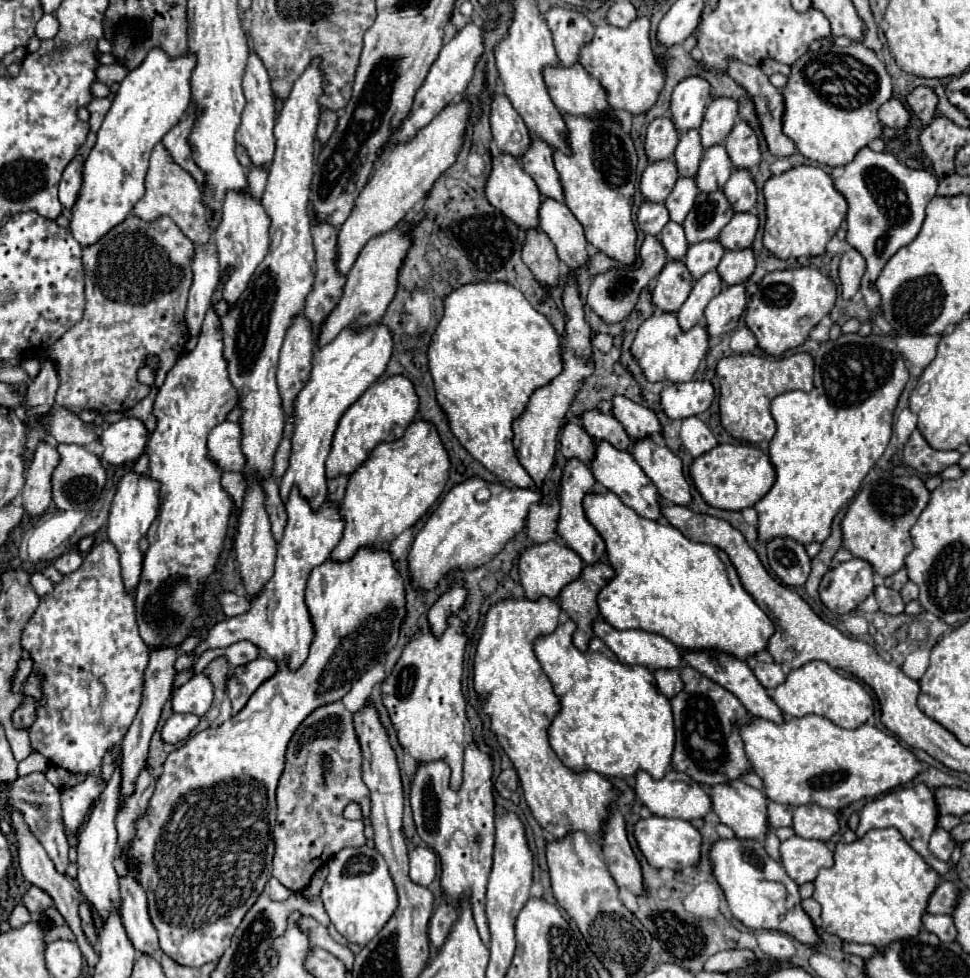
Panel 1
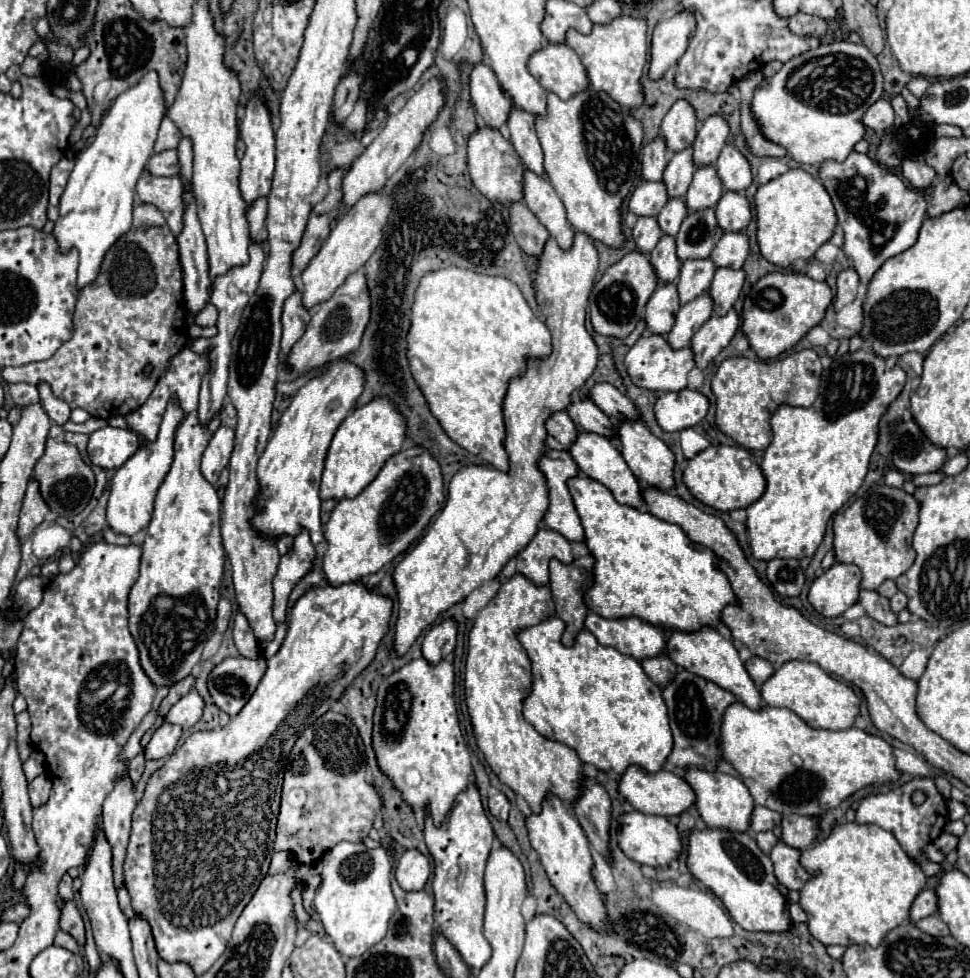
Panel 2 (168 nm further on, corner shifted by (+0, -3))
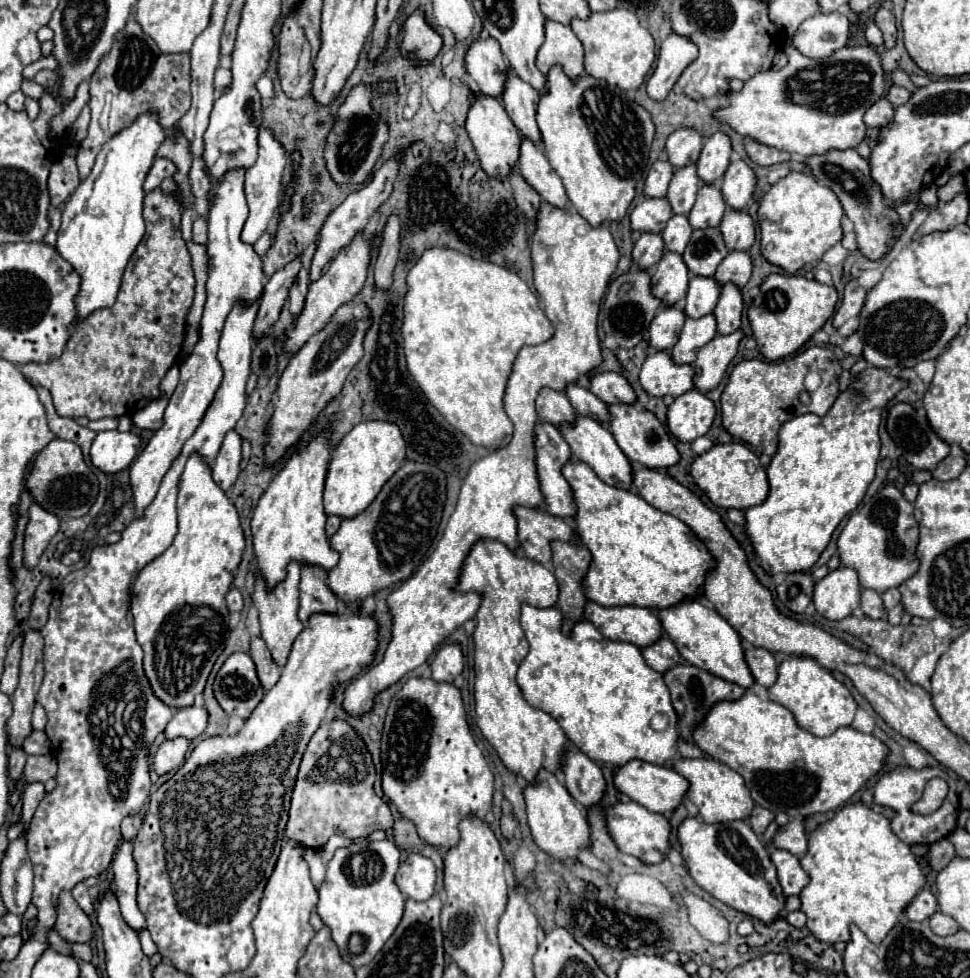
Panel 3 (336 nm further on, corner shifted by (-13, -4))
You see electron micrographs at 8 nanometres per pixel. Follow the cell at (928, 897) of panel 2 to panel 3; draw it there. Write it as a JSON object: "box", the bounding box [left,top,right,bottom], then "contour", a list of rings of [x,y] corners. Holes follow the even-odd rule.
{"box":[903,889,937,921],"contour":[[[923,889],[923,891],[919,891],[909,901],[909,905],[905,907],[903,913],[911,921],[927,921],[935,911],[937,911],[937,899],[935,899],[935,895],[931,891]]]}

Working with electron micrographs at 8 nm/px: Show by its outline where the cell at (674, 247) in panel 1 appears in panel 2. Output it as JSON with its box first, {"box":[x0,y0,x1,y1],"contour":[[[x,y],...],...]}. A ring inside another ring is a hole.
{"box":[650,234,680,282],"contour":[[[664,234],[658,242],[658,246],[650,252],[650,262],[656,270],[656,276],[664,282],[674,282],[680,274],[680,258],[676,256],[676,250],[674,250],[674,238]]]}

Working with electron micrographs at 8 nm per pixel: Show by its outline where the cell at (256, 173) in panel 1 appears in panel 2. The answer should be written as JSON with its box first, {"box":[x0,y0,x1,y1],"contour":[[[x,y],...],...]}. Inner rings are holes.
{"box":[248,198,266,236],"contour":[[[258,198],[250,204],[248,208],[248,222],[250,222],[250,236],[262,236],[262,228],[264,228],[264,220],[266,220],[266,198]]]}

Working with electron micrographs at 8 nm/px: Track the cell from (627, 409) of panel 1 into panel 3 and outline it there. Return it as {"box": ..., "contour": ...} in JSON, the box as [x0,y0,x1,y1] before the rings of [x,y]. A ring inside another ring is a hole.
{"box":[589,371,635,405],"contour":[[[613,371],[597,373],[597,375],[591,375],[589,381],[591,381],[589,391],[593,395],[597,395],[607,405],[611,405],[611,403],[633,403],[635,401],[635,393],[633,393],[631,385],[619,373],[613,373]]]}

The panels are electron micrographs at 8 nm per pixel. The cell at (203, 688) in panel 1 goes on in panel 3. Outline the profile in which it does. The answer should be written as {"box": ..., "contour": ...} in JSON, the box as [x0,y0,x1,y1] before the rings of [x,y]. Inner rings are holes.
{"box":[165,707,207,741],"contour":[[[185,707],[179,709],[165,729],[167,739],[185,737],[187,741],[199,737],[207,727],[207,709],[205,707]]]}

